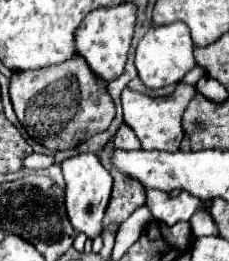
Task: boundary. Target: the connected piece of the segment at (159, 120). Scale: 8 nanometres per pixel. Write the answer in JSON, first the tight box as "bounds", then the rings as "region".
{"bounds":[121,81,197,151],"region":[[[179,81],[175,91],[167,97],[149,97],[131,89],[123,89],[121,103],[123,103],[123,113],[125,113],[125,123],[135,131],[137,139],[141,141],[141,149],[179,151],[181,139],[185,135],[181,129],[181,115],[195,93],[197,93],[195,85],[189,85],[185,81]]]}

